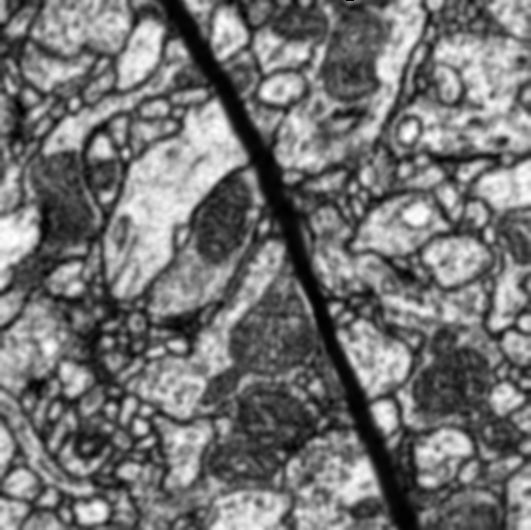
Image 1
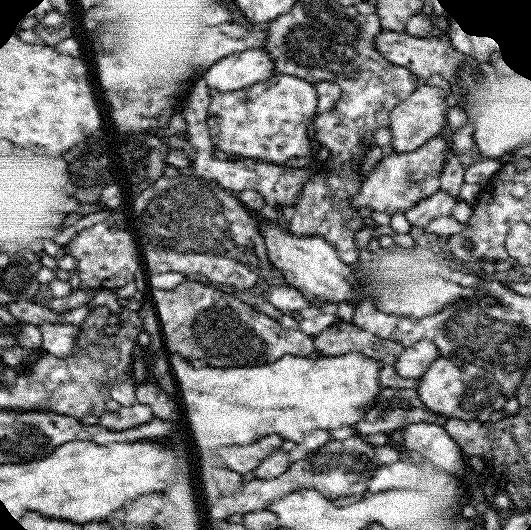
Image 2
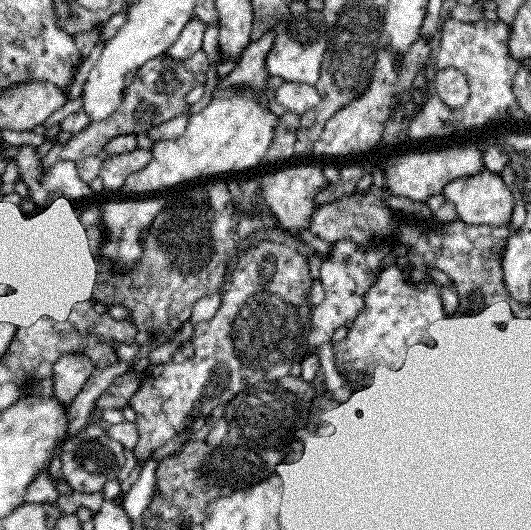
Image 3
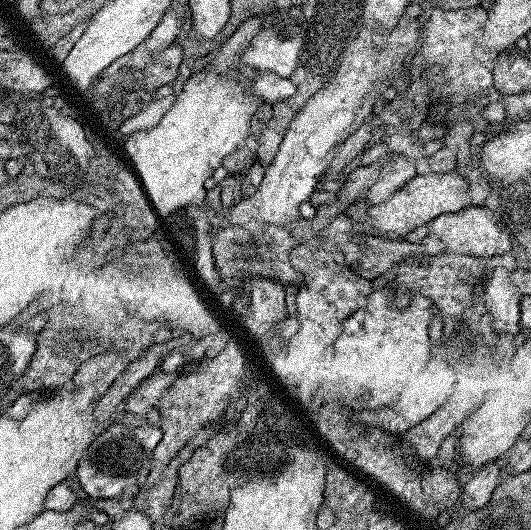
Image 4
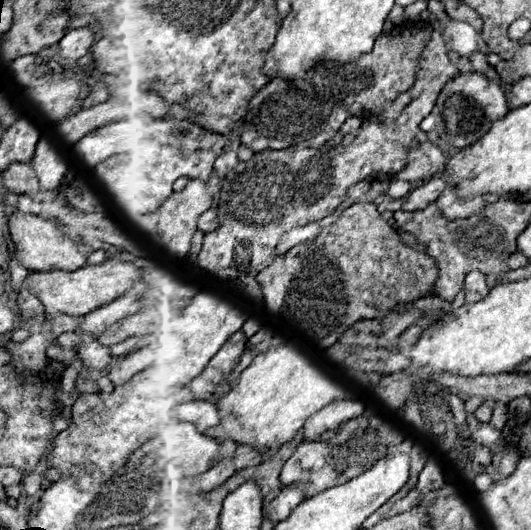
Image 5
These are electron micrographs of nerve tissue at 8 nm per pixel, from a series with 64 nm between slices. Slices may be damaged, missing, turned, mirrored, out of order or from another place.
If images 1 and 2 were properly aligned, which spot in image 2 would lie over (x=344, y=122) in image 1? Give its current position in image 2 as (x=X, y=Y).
(x=431, y=297)

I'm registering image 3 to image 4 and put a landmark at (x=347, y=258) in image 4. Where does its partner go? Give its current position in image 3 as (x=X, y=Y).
(x=370, y=222)

